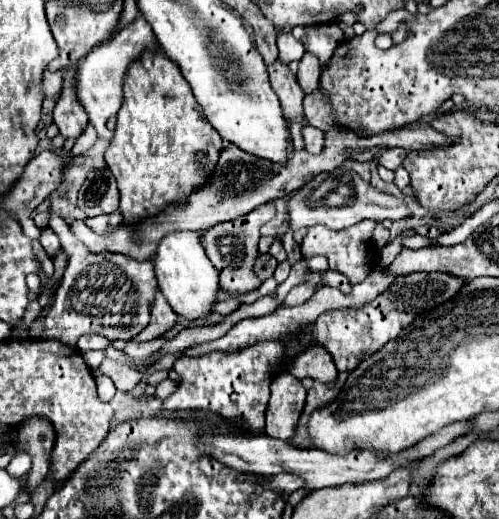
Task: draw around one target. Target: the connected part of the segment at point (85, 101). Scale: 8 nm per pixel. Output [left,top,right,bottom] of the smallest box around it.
[76,17,158,139]

